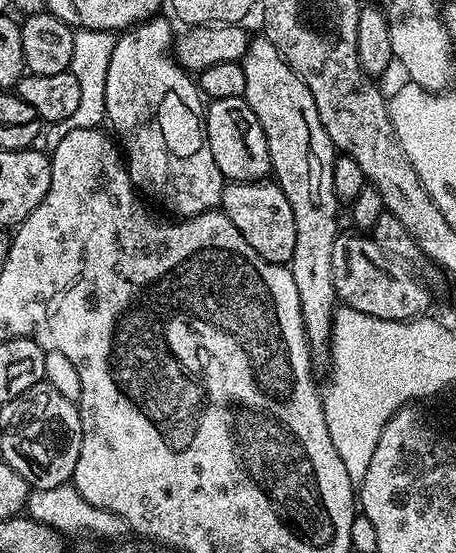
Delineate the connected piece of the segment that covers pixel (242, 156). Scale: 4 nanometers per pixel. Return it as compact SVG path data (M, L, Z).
M224 97L213 100L205 108L204 118L208 145L212 149L212 157L216 157L216 165L223 180L253 183L265 180L271 174L268 141L264 137L264 129L260 129L260 121L256 121L256 113L252 113L245 98Z

